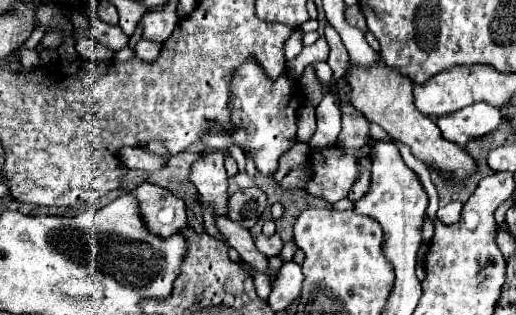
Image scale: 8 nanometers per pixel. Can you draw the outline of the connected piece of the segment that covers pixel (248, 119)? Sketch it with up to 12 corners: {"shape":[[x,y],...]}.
{"shape":[[254,57],[230,75],[230,135],[262,177],[296,145],[304,97]]}

